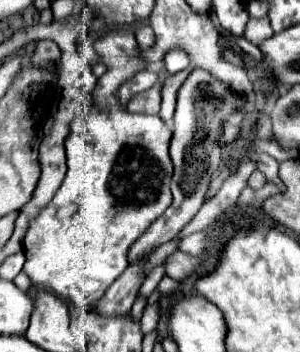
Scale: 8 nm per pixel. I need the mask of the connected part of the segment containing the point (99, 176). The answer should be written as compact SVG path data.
M123 27L119 31L103 33L95 41L95 51L107 65L107 73L99 77L93 91L93 109L89 109L83 117L75 117L71 123L71 133L65 139L67 175L61 187L49 205L45 205L39 215L29 221L29 229L23 239L27 259L23 271L29 275L31 283L75 303L79 309L89 309L95 299L99 299L103 291L127 269L129 245L171 205L169 183L173 175L173 163L169 157L171 129L161 121L161 117L129 113L121 107L117 97L117 91L125 81L147 69L133 29Z

